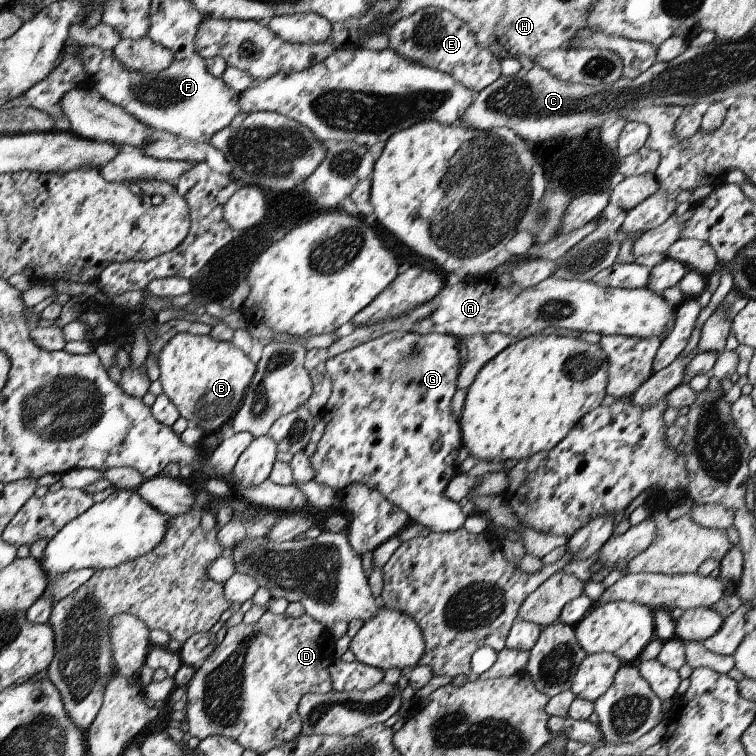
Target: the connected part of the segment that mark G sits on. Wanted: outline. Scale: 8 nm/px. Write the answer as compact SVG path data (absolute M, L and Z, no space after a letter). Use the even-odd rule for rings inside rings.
M389 332L328 358L326 370L332 379L332 396L320 415L325 422L324 434L309 458L315 471L314 482L339 492L350 484L365 484L406 512L410 523L422 524L429 532L462 528L466 514L459 503L444 496L448 482L458 474L455 464L446 464L446 456L462 446L459 418L452 414L452 396L458 390L460 345L459 338L449 334ZM435 442L440 442L437 451L432 450Z

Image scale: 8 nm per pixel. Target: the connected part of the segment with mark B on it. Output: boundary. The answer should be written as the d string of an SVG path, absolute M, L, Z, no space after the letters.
M187 332L176 334L158 356L160 383L163 392L174 403L182 419L190 425L201 428L208 433L214 433L222 427L227 427L235 412L240 408L245 390L256 372L256 364L247 354L234 346L232 341L219 341L208 335L193 335Z

